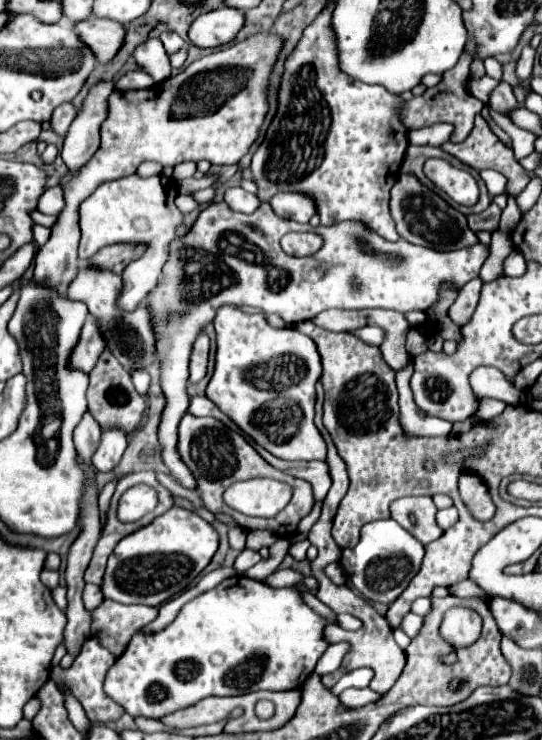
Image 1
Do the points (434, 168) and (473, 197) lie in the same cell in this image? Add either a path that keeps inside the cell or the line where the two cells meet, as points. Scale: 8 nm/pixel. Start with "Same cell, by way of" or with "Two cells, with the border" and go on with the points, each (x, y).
Same cell, by way of (459, 182), (462, 192)

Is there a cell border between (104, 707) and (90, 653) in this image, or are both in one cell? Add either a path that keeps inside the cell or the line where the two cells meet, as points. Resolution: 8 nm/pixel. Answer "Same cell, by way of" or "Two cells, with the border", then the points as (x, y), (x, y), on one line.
Same cell, by way of (91, 681)

